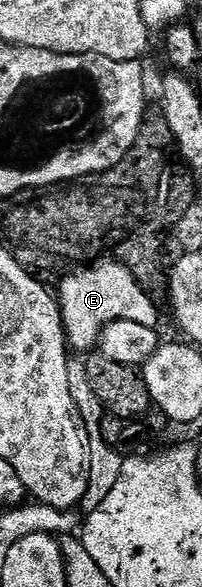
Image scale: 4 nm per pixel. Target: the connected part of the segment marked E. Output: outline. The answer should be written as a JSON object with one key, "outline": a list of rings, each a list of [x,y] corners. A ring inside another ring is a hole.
{"outline":[[[102,260],[75,270],[78,270],[75,274],[65,275],[67,278],[56,293],[56,306],[67,343],[74,344],[78,334],[101,335],[102,329],[116,320],[132,320],[136,324],[153,327],[159,325],[158,310],[153,300],[142,291],[141,284],[134,279],[135,271],[113,260]]]}

